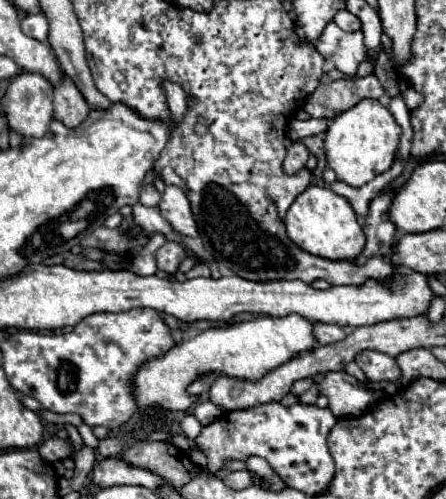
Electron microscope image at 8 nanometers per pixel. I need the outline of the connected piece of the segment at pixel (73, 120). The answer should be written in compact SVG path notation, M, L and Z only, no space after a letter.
M63 75L61 83L53 87L53 109L55 109L55 119L71 127L81 125L87 113L91 111L89 103L81 95L81 91L75 87L73 79L67 75Z

